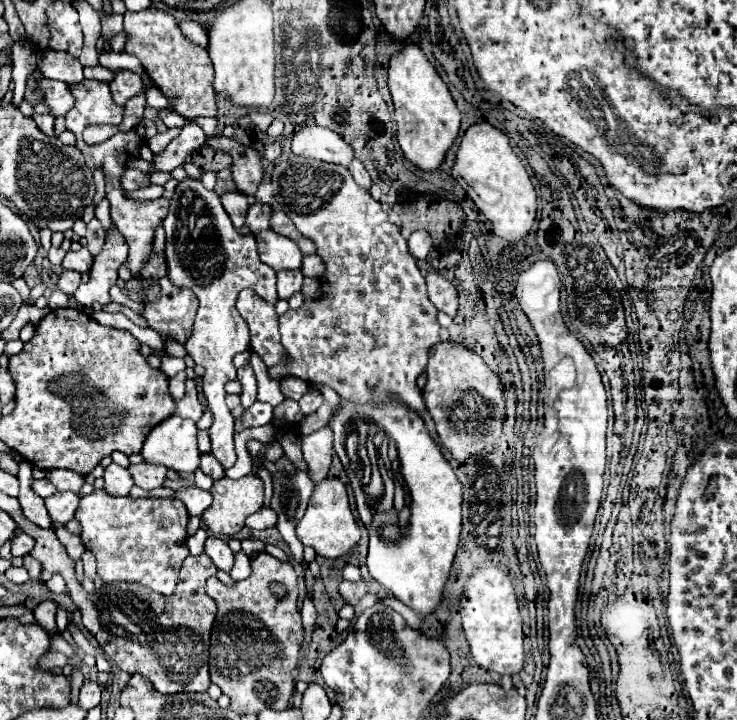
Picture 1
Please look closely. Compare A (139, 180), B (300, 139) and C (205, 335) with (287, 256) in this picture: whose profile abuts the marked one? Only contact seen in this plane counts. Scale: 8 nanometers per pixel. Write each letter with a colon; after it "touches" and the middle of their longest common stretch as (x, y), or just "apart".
A: apart
B: apart
C: touches (259, 256)

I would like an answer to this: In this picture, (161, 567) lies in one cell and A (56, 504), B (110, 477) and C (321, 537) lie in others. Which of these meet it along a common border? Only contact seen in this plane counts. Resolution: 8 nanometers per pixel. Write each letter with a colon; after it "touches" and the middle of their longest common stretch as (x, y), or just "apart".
A: touches (78, 507)
B: touches (114, 495)
C: apart

